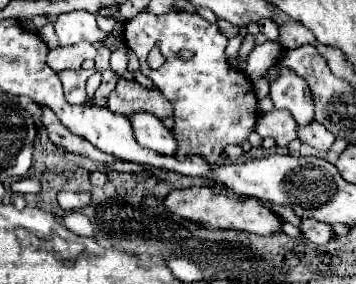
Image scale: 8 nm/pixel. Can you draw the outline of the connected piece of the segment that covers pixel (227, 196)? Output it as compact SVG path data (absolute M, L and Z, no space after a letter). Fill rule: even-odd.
M193 186L193 188L185 188L185 190L173 190L167 194L163 206L167 212L177 214L179 218L185 218L189 222L197 222L205 228L243 230L243 232L257 234L257 236L271 236L281 226L281 220L271 210L261 206L261 202L257 198L237 196L237 194L229 192L227 188L207 188L207 186L197 188L197 186Z

